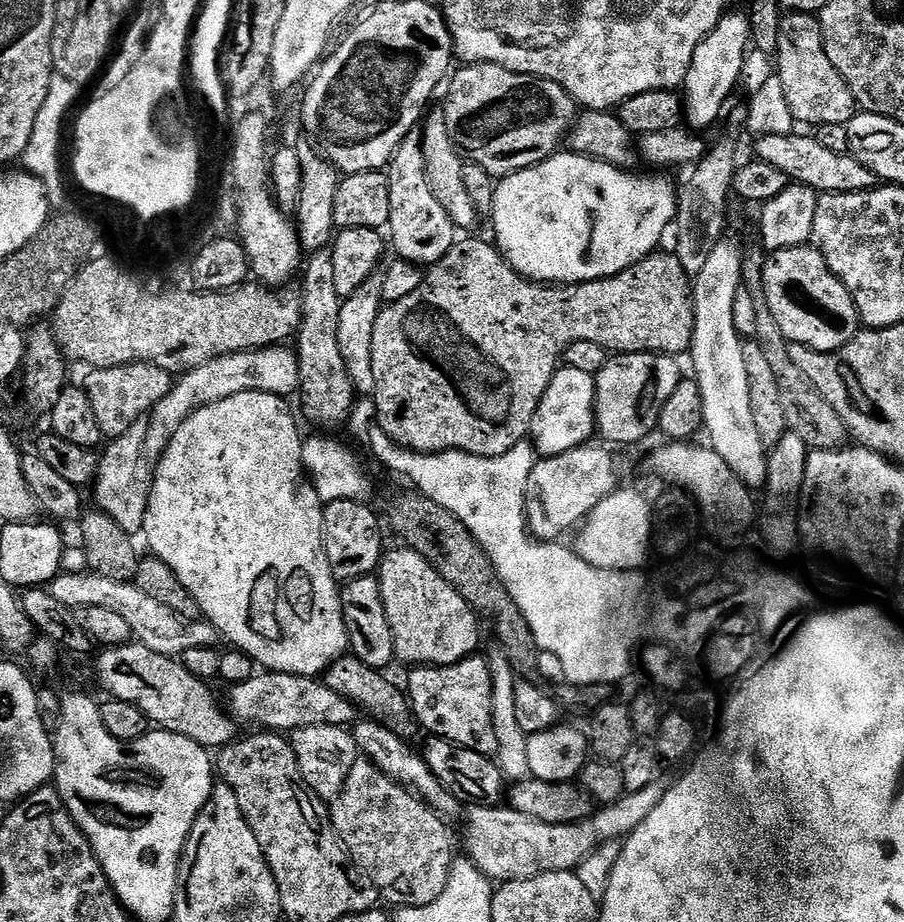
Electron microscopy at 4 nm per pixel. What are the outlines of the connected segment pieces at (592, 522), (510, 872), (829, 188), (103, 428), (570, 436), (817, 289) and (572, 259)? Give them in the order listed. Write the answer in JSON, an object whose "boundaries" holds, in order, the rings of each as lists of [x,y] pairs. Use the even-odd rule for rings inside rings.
{"boundaries":[[[[617,487],[615,492],[604,496],[584,517],[575,533],[574,551],[590,566],[606,570],[630,572],[643,569],[648,556],[648,543],[654,532],[654,508],[644,496],[639,496],[632,488]]],[[[657,782],[646,786],[646,790],[629,792],[612,804],[603,805],[595,811],[587,820],[580,820],[577,824],[547,824],[530,820],[518,814],[508,806],[472,806],[467,809],[464,816],[464,848],[467,859],[471,861],[477,871],[487,876],[493,882],[507,882],[509,880],[525,880],[551,872],[575,872],[580,863],[585,860],[599,844],[605,844],[611,840],[623,841],[631,837],[632,833],[645,823],[650,814],[658,806],[658,802],[664,799],[665,785]]],[[[774,134],[759,137],[755,141],[757,143],[755,159],[766,162],[770,166],[778,166],[778,170],[782,170],[782,174],[786,174],[789,181],[810,186],[818,194],[826,192],[854,194],[877,187],[878,177],[862,162],[858,162],[858,158],[854,158],[851,152],[838,154],[835,150],[822,146],[822,142],[818,142],[815,135],[796,135]]],[[[141,360],[137,364],[94,368],[87,374],[89,376],[82,381],[82,387],[94,410],[94,418],[98,418],[100,435],[104,438],[126,434],[126,430],[130,430],[130,426],[134,426],[138,418],[147,416],[154,405],[162,402],[166,394],[170,394],[174,383],[173,373],[162,370],[162,366],[154,366]]],[[[561,367],[542,394],[540,405],[532,418],[530,440],[535,451],[541,457],[557,456],[571,448],[587,445],[591,441],[588,439],[594,436],[595,428],[594,388],[590,377],[582,370]]],[[[787,248],[771,253],[764,262],[762,297],[781,334],[815,352],[836,352],[861,331],[860,315],[852,296],[835,276],[826,258],[815,248]]],[[[567,150],[557,151],[556,155],[541,164],[530,166],[526,170],[518,170],[503,177],[495,185],[492,194],[492,228],[496,231],[494,243],[500,249],[500,255],[504,261],[511,266],[519,276],[524,276],[527,280],[534,280],[546,284],[581,284],[587,280],[601,280],[607,276],[618,274],[626,270],[631,264],[638,260],[643,260],[645,256],[651,256],[653,252],[661,247],[660,239],[664,236],[664,231],[669,231],[670,225],[676,219],[676,198],[678,195],[677,185],[671,184],[664,176],[632,176],[631,171],[623,168],[616,168],[613,164],[607,164],[601,160],[592,160],[589,156],[577,156],[574,152]]]]}

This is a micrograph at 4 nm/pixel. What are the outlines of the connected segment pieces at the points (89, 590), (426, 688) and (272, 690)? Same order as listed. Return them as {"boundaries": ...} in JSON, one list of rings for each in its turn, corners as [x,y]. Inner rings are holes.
{"boundaries":[[[[83,570],[84,572],[61,571],[55,576],[51,584],[47,585],[49,594],[62,606],[67,608],[81,608],[82,606],[103,606],[106,610],[115,610],[126,618],[133,637],[139,643],[144,644],[152,652],[173,658],[183,657],[186,650],[195,648],[213,647],[218,640],[218,633],[213,624],[203,618],[189,619],[187,615],[170,610],[168,606],[162,606],[150,594],[138,590],[135,582],[125,582],[114,578],[102,578],[96,572]],[[188,620],[192,620],[188,624]]],[[[478,654],[441,668],[416,666],[408,676],[406,695],[419,727],[437,740],[448,740],[460,748],[495,753],[496,732],[492,727],[492,672]]],[[[264,670],[253,674],[246,682],[231,685],[227,691],[226,708],[237,721],[260,724],[256,726],[277,734],[291,734],[306,726],[348,728],[358,720],[356,705],[342,698],[342,694],[334,694],[320,678]]]]}

